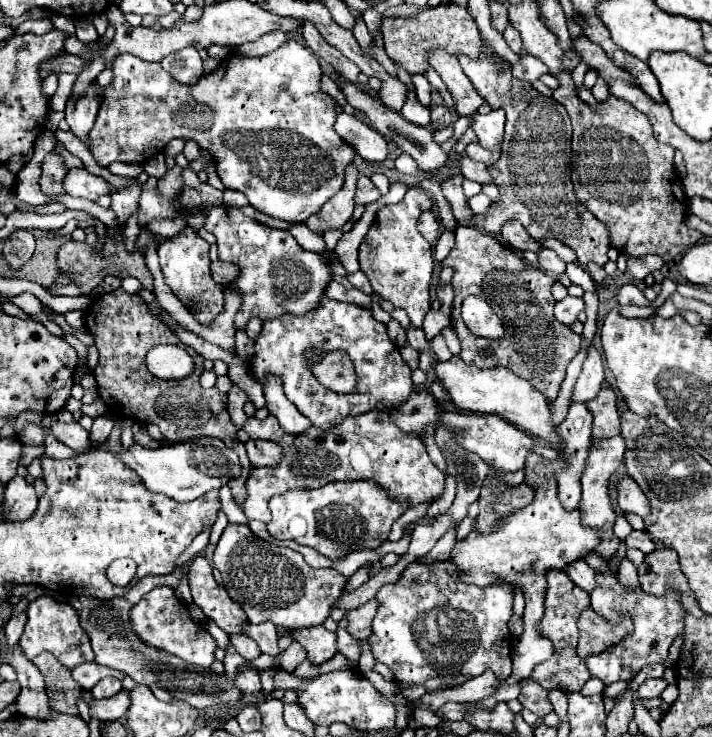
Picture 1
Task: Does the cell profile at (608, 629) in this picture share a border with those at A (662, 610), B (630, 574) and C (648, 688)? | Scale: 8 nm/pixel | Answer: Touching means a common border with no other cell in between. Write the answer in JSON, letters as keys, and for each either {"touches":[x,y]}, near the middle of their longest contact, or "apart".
{"A":{"touches":[613,624]},"B":"apart","C":"apart"}

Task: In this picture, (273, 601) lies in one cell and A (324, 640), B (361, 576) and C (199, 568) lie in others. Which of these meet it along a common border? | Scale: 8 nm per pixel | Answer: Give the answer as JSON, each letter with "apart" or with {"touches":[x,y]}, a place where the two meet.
{"A":{"touches":[307,627]},"B":{"touches":[344,584]},"C":{"touches":[235,601]}}

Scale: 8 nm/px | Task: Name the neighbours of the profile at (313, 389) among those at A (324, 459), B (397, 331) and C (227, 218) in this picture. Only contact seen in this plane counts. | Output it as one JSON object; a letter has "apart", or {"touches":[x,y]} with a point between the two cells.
{"A":{"touches":[347,415]},"B":{"touches":[389,338]},"C":{"touches":[296,314]}}

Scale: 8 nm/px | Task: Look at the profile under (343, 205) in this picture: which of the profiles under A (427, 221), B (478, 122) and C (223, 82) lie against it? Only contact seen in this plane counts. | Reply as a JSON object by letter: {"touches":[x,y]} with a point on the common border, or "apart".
{"A":"apart","B":"apart","C":{"touches":[333,195]}}

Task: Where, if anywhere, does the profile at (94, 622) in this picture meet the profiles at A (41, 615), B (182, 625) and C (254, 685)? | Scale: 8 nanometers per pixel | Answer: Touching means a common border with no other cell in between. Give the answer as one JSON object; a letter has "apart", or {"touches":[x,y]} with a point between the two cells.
{"A":{"touches":[83,629]},"B":{"touches":[152,645]},"C":{"touches":[239,688]}}

